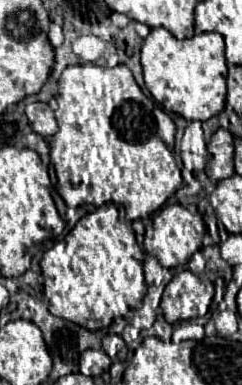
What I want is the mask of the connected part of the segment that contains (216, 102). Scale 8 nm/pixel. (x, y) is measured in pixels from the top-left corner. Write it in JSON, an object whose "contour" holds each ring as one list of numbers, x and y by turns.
{"contour":[[152,28,142,46,144,82,152,98,166,110,190,120,208,120,222,112,226,102,224,38,202,32,188,40,176,40,166,28]]}

